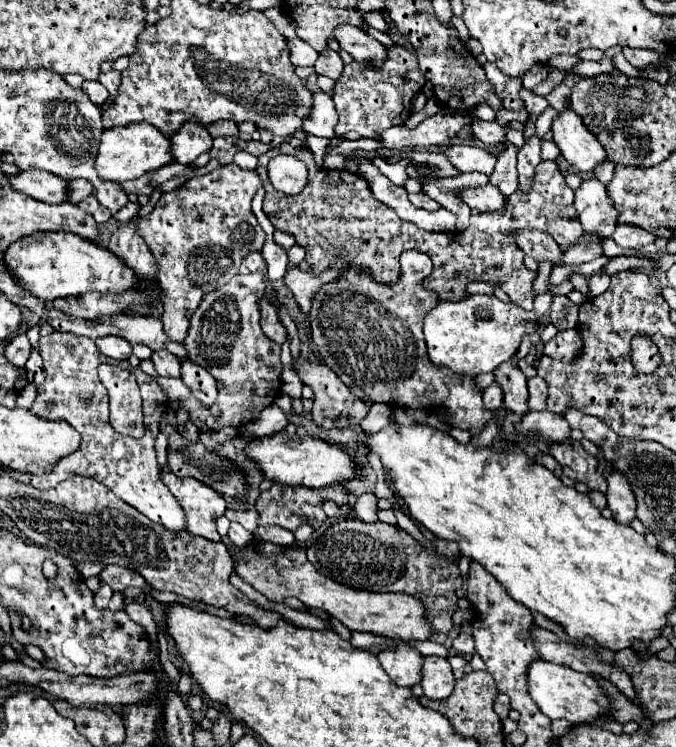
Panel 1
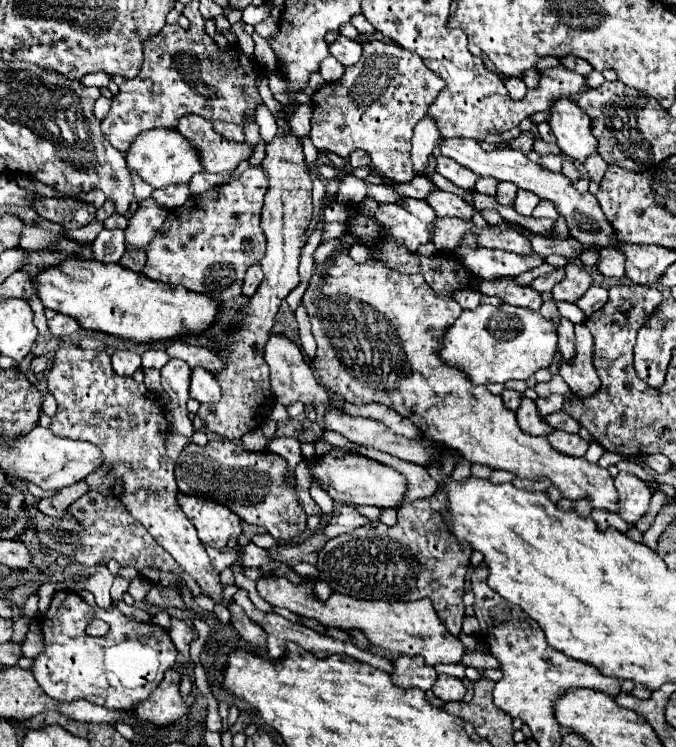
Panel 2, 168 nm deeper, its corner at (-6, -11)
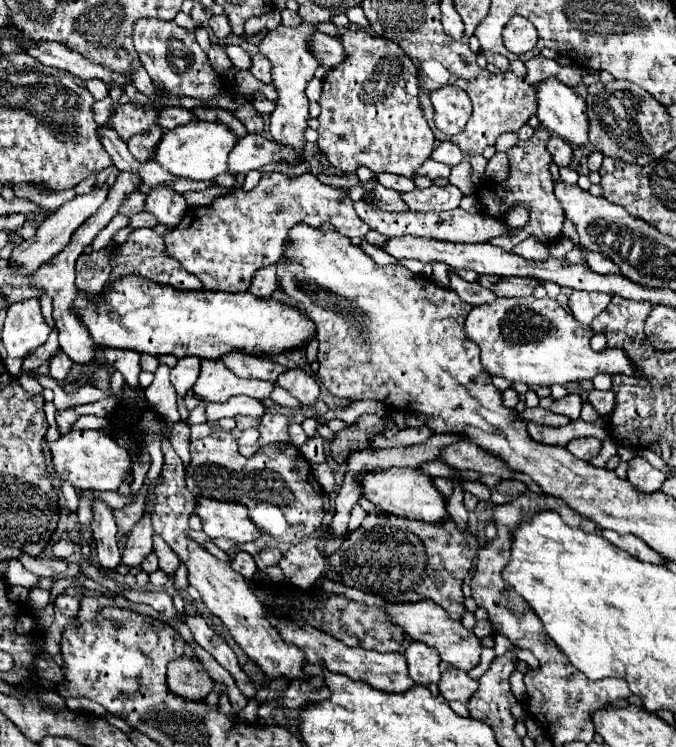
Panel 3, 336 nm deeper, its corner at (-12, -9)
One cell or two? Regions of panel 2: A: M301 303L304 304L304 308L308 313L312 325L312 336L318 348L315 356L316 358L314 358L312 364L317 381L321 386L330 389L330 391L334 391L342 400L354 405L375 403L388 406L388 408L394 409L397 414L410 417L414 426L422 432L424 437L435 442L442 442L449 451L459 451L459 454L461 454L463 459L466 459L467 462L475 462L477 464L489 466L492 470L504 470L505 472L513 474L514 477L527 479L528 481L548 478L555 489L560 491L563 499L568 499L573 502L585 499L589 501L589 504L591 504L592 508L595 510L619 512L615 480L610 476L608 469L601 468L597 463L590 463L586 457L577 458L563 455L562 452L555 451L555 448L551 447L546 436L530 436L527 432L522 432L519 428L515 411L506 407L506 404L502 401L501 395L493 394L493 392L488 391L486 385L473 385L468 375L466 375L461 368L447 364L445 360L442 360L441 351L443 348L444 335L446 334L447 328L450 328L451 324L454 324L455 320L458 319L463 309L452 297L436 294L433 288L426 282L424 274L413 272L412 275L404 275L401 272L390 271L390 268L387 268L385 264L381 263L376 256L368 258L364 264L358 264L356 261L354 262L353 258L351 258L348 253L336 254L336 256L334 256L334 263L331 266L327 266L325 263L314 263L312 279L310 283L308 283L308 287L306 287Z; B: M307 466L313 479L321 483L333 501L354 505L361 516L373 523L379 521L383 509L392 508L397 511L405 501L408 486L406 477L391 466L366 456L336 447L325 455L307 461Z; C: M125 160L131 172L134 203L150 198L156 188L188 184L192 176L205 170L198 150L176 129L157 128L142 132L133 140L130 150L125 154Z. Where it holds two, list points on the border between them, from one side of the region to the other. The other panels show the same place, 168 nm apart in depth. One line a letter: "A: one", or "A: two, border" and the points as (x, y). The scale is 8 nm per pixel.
A: one
B: two, border (354, 505), (374, 505), (382, 509)
C: two, border (130, 169), (134, 170), (154, 188)

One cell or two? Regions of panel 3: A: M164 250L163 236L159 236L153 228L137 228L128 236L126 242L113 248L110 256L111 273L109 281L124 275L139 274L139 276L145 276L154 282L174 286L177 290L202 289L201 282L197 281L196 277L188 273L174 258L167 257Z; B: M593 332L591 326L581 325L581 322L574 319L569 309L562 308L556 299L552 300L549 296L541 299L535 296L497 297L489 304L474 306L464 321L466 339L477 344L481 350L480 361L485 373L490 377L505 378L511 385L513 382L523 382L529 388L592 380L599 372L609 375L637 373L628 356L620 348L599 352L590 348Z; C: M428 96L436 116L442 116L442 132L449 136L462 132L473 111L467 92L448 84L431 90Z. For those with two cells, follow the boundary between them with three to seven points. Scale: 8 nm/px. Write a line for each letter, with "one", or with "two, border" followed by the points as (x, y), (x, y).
A: one
B: one
C: one

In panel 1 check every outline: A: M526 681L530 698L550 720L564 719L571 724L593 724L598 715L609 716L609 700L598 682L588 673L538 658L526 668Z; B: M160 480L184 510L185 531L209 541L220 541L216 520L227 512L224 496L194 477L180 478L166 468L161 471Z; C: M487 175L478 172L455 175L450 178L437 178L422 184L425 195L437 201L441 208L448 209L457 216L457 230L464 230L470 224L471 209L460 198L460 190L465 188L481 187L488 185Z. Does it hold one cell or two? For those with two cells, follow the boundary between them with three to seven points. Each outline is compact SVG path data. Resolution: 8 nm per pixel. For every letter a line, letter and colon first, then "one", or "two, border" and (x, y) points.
A: one
B: one
C: one

